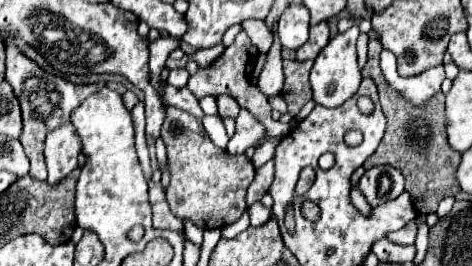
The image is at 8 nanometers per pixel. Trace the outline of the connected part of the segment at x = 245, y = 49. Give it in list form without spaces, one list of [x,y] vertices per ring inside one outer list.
[[[240,32],[234,40],[232,46],[228,46],[224,50],[224,54],[216,60],[214,66],[208,66],[204,70],[198,70],[194,76],[190,76],[186,88],[190,88],[190,92],[196,96],[196,98],[204,98],[208,94],[212,96],[218,96],[218,94],[230,94],[238,100],[238,104],[246,110],[250,110],[264,126],[266,126],[266,138],[270,136],[286,136],[290,132],[290,126],[288,124],[282,124],[282,122],[274,122],[270,118],[270,104],[268,104],[268,96],[260,92],[260,88],[252,86],[250,84],[250,74],[252,74],[252,68],[256,64],[256,58],[258,58],[258,48],[250,42],[248,34],[246,32]]]

